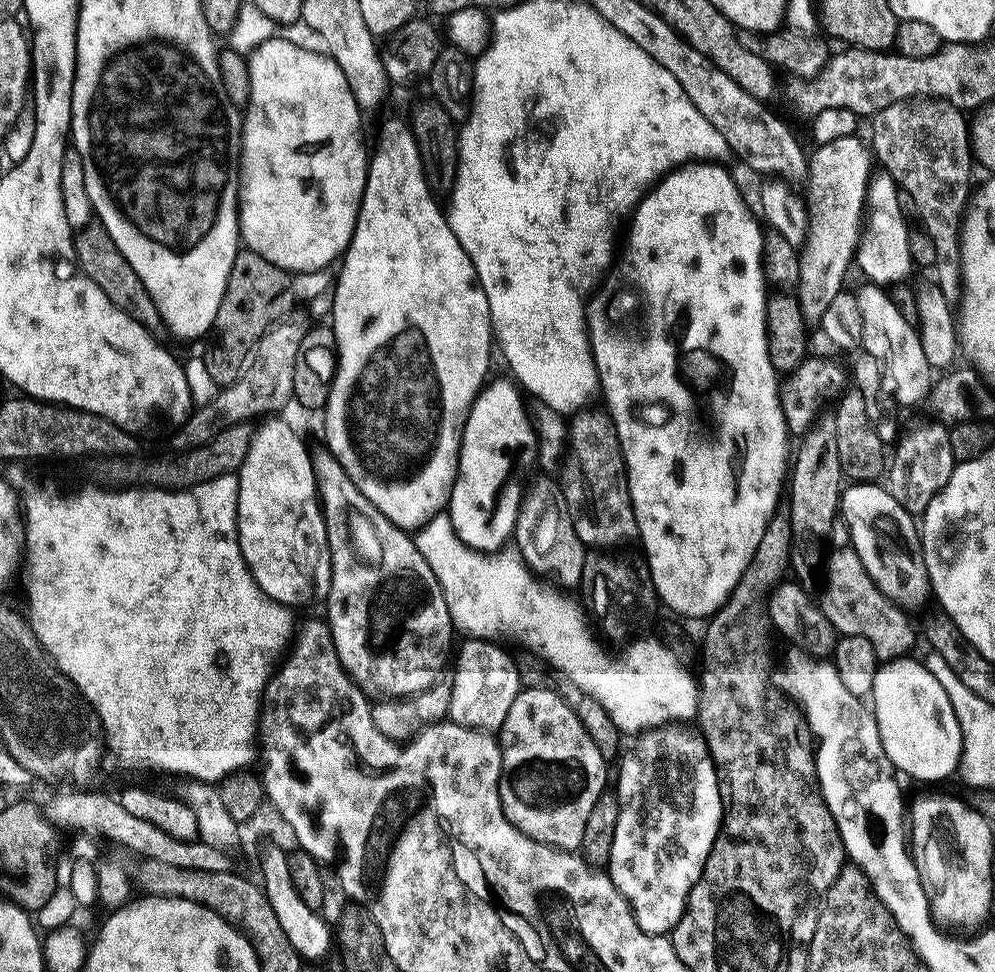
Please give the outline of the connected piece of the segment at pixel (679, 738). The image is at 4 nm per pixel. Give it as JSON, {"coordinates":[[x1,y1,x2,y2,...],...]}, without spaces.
{"coordinates":[[670,726,667,728,660,728,657,730,649,730,643,735,639,737,640,745,636,748,636,753,633,756,625,755,623,759,619,761,620,764,620,788,618,787,619,795,622,797,620,802,620,813,618,814,618,826,614,826,614,846,610,850,610,858,608,859,606,865,606,871,608,876,614,882,614,886,617,890,622,894,622,898,626,898,626,902,629,906,632,907,632,913,634,914,634,918,638,922,638,926,642,931,648,932,652,936,662,936,668,933,671,933,672,929,675,928,676,923,682,918,682,914,684,913,684,909,688,907,688,895,690,894,690,890,696,885,698,882,698,878,702,874,702,870,706,866,706,858,710,854,710,850,714,846,714,842,716,841,716,835,720,832,720,821,724,818,724,797,720,791,720,778,716,775,716,767,714,766,714,762,712,761,712,756,708,753,708,747,706,746,706,742,704,741,703,735,697,734,696,736,692,732,682,732,680,730,676,730,674,726]]}

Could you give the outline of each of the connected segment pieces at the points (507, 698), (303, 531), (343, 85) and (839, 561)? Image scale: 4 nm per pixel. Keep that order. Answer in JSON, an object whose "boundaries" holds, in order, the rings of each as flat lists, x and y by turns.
{"boundaries":[[[468,638,456,656,456,673,451,673,452,693,447,719,467,728,499,730,514,698,521,692,520,672,516,664,488,638]],[[268,418,263,421,261,428,257,427,252,435,250,450,242,462,238,473,238,502,236,503,236,538,240,541,240,553,258,586,263,590,264,595,271,600,278,601,279,604,286,604,292,610,298,609,299,604,308,604,312,599,323,601,327,597,328,591,332,589,332,553,328,551,328,528,324,525,324,512,321,501,318,499,318,489,316,487,317,469,312,468,312,460,308,457,308,448,304,445,304,440,280,418]],[[273,38,267,40,262,46,258,47,247,57,247,63,249,68,249,100,246,105,246,111,244,116,244,141,239,141,238,144,238,159,240,162,240,194,238,197,238,211,240,214,240,239,246,245,247,251,257,252,262,254,262,258,266,258,266,262,274,262,274,266,283,268,285,272,289,274,295,274,297,272,323,272,329,266,328,264,335,265,337,261,343,257,344,253,348,251,348,244,352,240,352,231,356,229,356,216,360,213,360,200,364,197,364,183,368,180,368,160,366,159,366,152,364,156,364,144,360,141,360,115,362,115,362,109,359,104,356,103,354,97,352,97,351,91,347,86,347,80,342,74,342,70,329,59,327,55,319,54,315,56,312,52,307,52,304,48,299,48,296,44,291,44,288,40,280,40,281,38]],[[836,546,827,553,826,567,823,569,824,593,818,596,818,607,830,621,840,636,866,638,874,646,877,661,889,662,909,655,908,652,918,644,918,636,908,625,909,613,897,606,866,574,862,558,850,546]]]}

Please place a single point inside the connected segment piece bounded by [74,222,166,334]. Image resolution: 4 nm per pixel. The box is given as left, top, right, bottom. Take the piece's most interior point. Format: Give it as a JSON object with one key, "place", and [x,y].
{"place":[95,254]}

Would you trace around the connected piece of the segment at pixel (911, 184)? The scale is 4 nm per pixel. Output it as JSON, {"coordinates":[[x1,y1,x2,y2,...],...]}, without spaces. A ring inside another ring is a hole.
{"coordinates":[[918,98,913,102,905,102,903,104,895,104,894,106,887,107,886,110,877,112,870,120,870,124,872,124,872,144,870,140,871,151,874,153,879,167,890,174,890,178,896,183,897,188,899,188,901,192,910,194,910,198,913,200,914,206,916,207,915,215,917,217,920,216,921,222,924,223,921,224,922,230,930,238,930,242,934,242,934,254,936,255,936,267,934,269,934,275,936,275,936,280,934,280,935,287,940,289,944,300,950,306,957,305,963,297,962,281,964,279,964,270,963,260,960,257,960,229,970,199,970,187,968,188,968,183,972,180,972,166,974,164,973,159,970,157,970,124,967,119,964,121,964,116,965,113,961,111,961,109,957,108,954,104,949,104,946,100,939,98]]}

